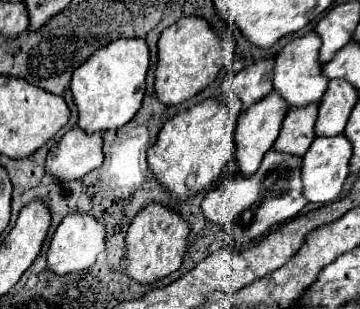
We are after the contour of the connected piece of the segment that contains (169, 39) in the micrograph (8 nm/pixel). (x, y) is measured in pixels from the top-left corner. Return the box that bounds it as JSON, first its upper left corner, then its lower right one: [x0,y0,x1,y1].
[155,17,221,105]

